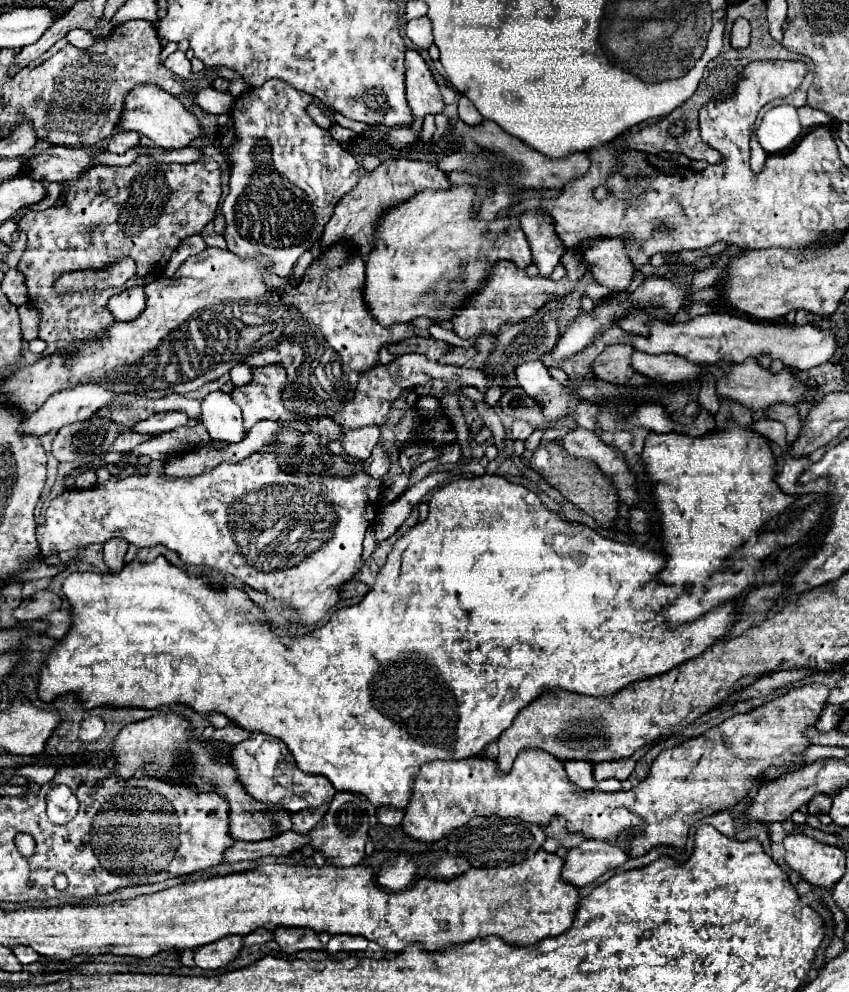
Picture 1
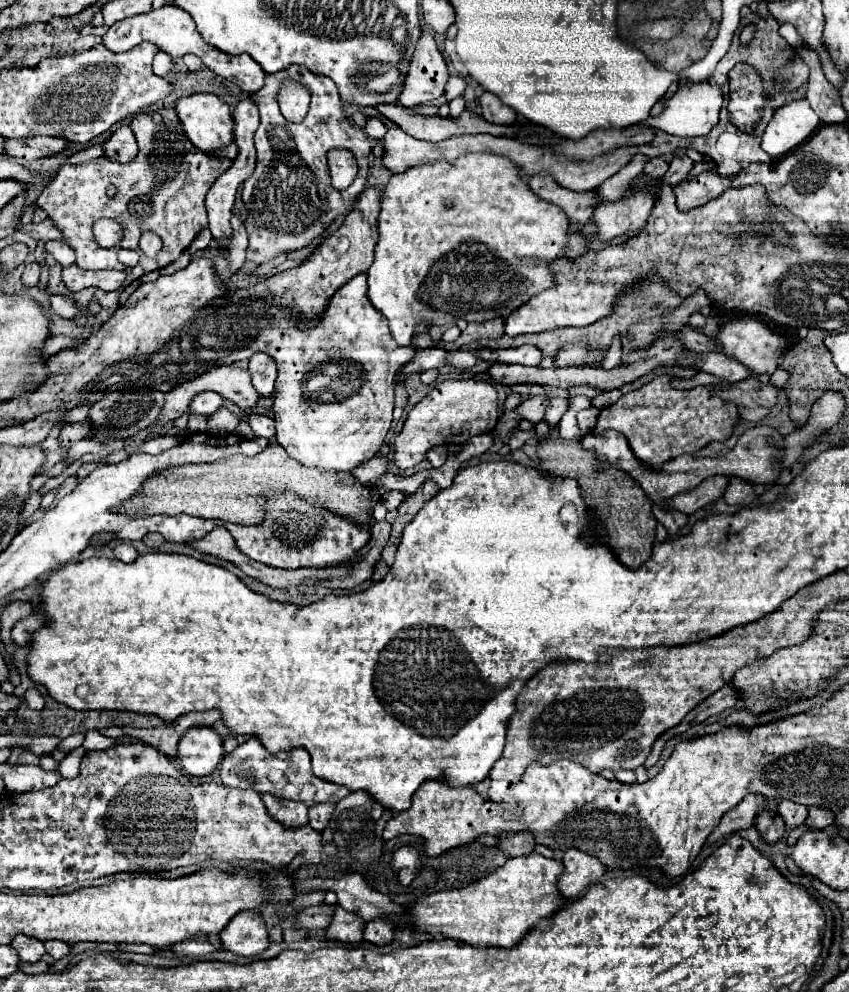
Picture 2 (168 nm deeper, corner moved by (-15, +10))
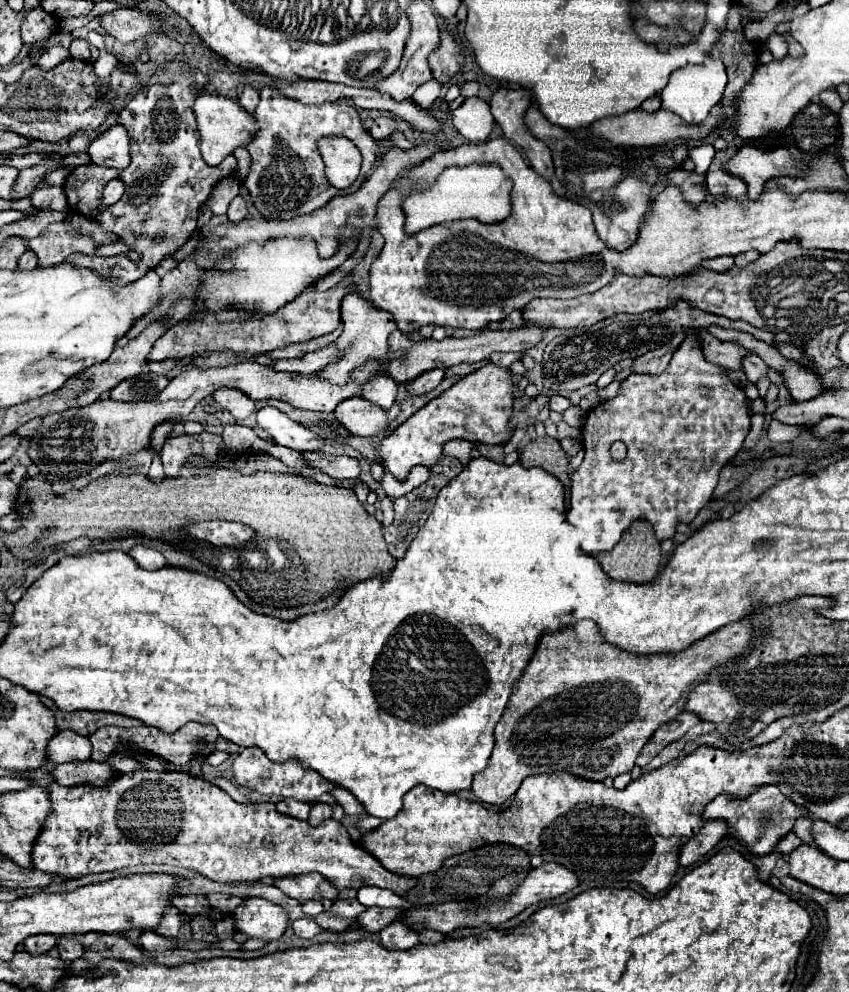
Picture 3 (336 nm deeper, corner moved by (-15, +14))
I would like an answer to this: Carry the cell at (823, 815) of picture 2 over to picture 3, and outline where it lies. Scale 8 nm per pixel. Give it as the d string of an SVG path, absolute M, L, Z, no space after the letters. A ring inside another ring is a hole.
M807 814L807 816L799 816L797 818L797 822L795 822L795 826L793 826L793 832L805 842L805 844L811 844L811 840L813 840L813 832L811 832L811 828L813 828L813 814Z

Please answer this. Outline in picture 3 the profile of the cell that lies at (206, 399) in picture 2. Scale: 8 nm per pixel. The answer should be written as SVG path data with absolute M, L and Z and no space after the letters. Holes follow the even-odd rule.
M219 388L213 392L213 400L221 404L225 410L229 410L235 418L249 418L255 412L255 402L249 400L243 392L231 390L231 388Z

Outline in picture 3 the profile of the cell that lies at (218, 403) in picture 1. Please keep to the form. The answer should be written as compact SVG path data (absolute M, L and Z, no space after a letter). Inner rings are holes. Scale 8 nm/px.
M265 406L257 410L257 424L279 444L291 450L319 450L325 442L309 428L287 418L285 412Z

